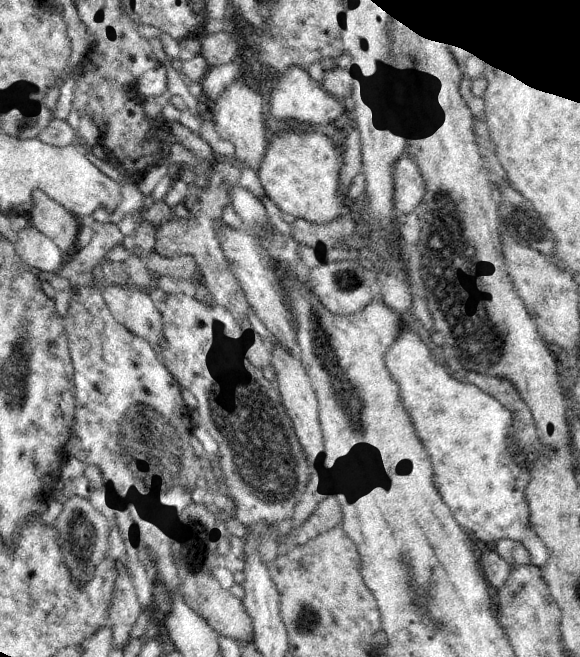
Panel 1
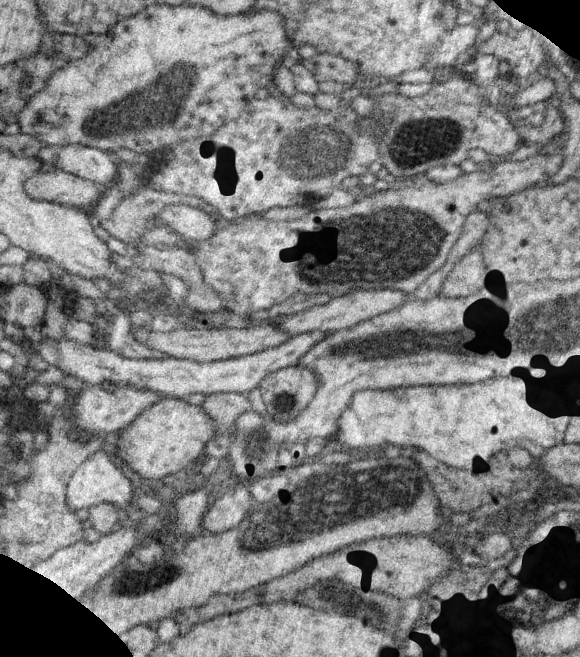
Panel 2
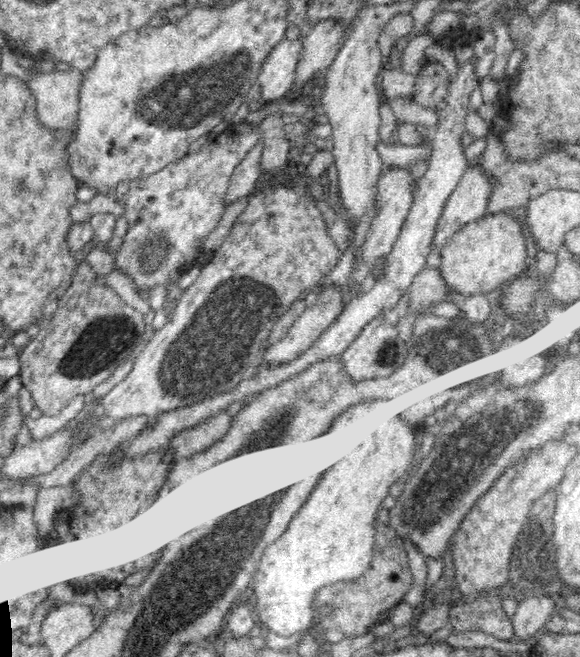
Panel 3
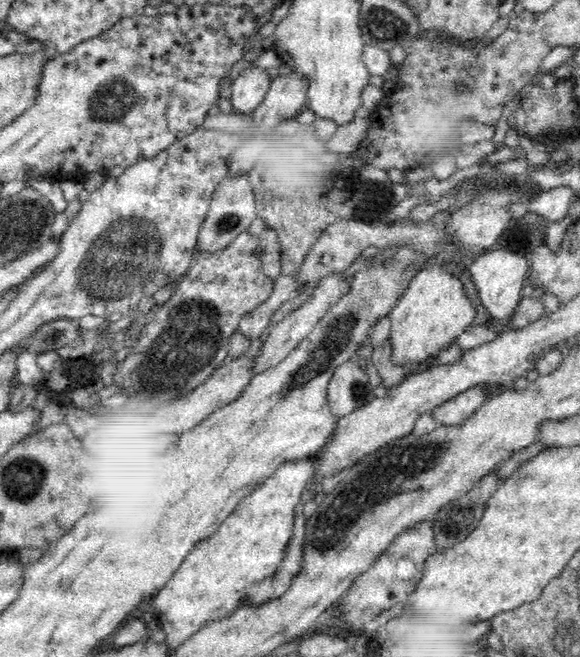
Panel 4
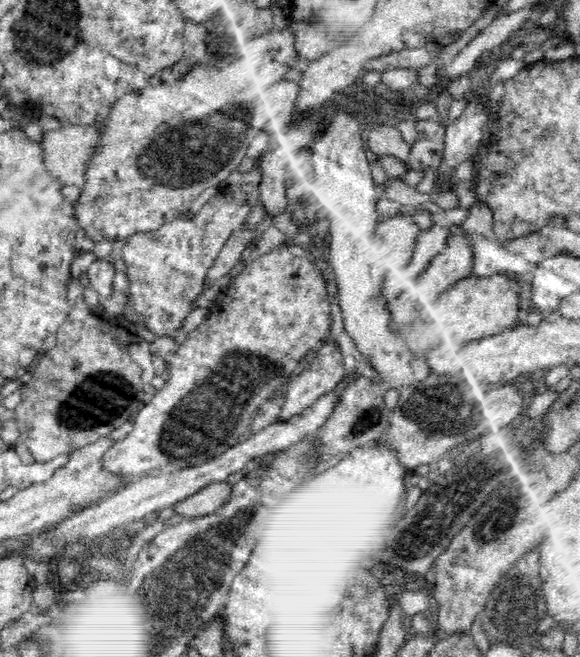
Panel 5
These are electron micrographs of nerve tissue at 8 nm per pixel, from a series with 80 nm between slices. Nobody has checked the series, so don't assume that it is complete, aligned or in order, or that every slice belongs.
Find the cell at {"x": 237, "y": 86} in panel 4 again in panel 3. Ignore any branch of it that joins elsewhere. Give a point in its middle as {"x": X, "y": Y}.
{"x": 276, "y": 77}

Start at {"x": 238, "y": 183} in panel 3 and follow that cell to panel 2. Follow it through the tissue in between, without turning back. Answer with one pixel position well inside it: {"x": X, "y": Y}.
{"x": 131, "y": 217}

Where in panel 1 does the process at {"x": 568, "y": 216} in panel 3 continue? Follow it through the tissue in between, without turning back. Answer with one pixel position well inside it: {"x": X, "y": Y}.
{"x": 297, "y": 97}

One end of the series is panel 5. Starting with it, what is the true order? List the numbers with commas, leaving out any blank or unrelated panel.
5, 3, 2, 1, 4

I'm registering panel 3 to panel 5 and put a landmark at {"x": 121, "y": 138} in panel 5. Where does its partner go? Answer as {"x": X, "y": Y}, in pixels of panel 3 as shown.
{"x": 121, "y": 84}

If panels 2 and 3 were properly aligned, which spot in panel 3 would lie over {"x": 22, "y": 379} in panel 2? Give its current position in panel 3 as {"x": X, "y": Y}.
{"x": 490, "y": 106}

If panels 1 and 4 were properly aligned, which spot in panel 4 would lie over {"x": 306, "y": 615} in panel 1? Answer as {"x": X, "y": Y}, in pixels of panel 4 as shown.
{"x": 28, "y": 477}

